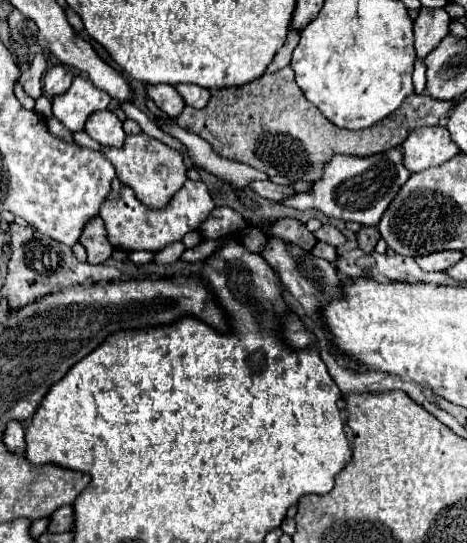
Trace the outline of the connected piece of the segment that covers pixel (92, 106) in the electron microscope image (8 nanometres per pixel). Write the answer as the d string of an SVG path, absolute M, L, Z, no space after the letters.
M76 76L72 86L64 94L52 98L52 114L70 132L76 132L84 128L90 114L106 110L110 100L112 98L100 88L96 88L88 78Z

